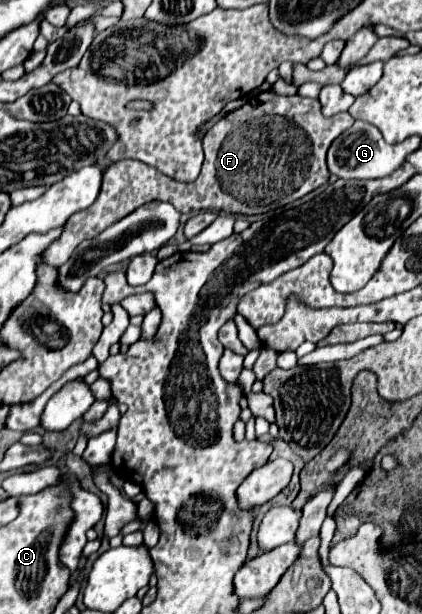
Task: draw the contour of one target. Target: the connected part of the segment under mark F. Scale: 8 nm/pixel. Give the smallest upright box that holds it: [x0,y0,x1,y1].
[42,91,352,267]

